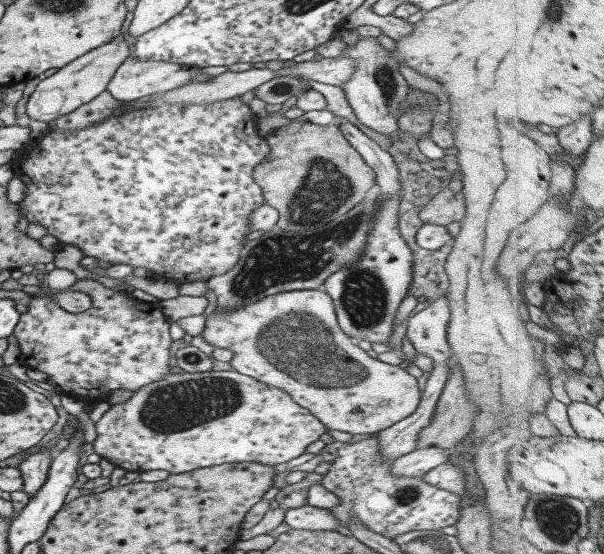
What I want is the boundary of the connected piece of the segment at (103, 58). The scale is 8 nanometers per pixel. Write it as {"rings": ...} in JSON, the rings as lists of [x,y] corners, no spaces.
{"rings":[[[119,34],[108,40],[107,43],[82,54],[37,83],[27,100],[25,113],[35,121],[42,120],[47,123],[49,120],[67,114],[75,108],[79,108],[81,104],[93,100],[105,90],[107,82],[129,53],[125,38]]]}

